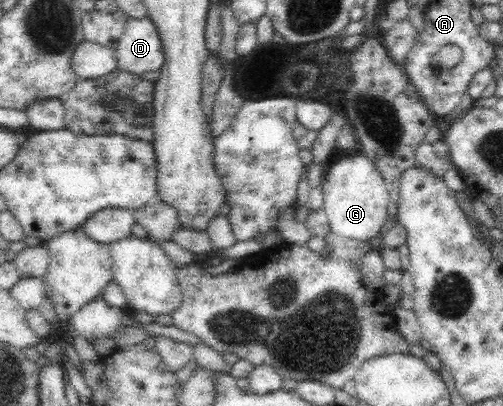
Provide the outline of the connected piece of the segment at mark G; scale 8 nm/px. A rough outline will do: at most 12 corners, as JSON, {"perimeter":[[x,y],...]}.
{"perimeter":[[362,153],[322,182],[331,232],[367,242],[387,221],[389,191]]}

